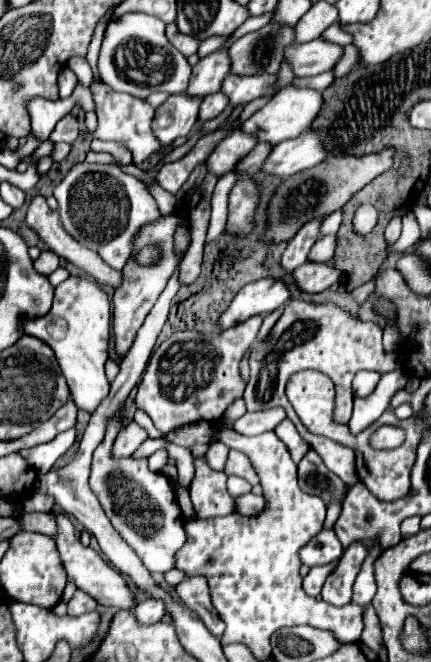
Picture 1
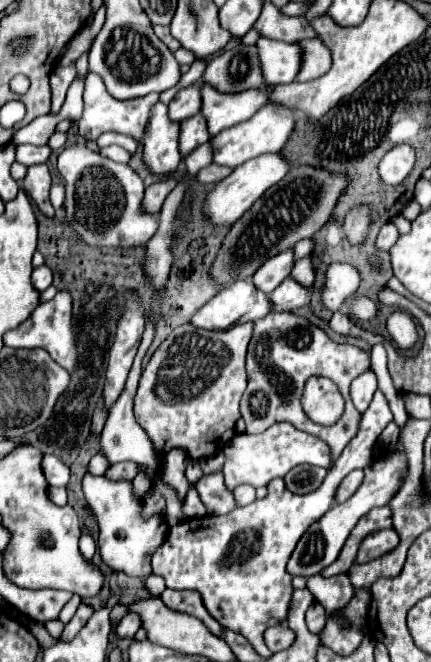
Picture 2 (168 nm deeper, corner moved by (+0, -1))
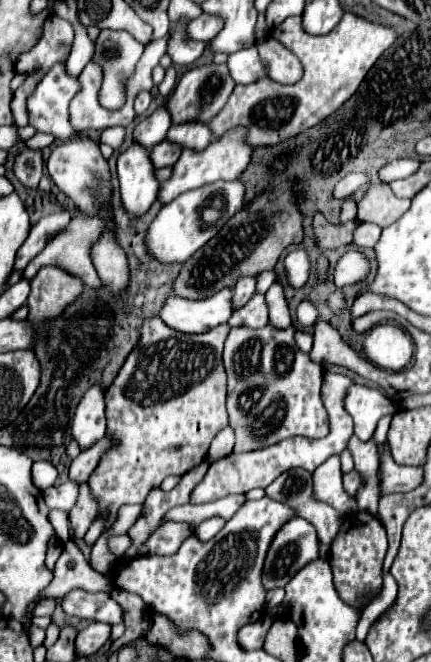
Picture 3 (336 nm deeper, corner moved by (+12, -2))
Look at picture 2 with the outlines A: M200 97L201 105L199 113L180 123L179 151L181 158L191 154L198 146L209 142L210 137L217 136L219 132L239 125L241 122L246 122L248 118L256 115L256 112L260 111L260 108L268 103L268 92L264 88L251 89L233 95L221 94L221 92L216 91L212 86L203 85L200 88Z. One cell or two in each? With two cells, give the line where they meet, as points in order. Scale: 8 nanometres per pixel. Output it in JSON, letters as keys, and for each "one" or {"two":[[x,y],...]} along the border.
{"A":{"two":[[198,113],[205,120],[210,136]]}}

